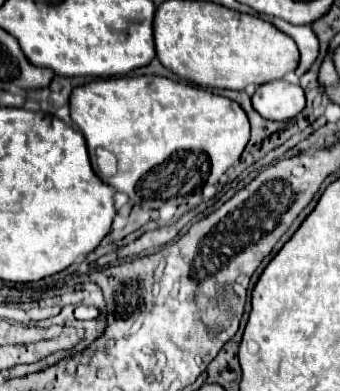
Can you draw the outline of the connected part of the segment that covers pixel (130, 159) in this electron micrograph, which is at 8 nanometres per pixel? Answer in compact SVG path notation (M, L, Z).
M140 75L140 77L112 77L106 81L92 81L80 85L70 95L70 117L72 123L82 131L90 161L94 171L100 175L96 165L96 147L104 147L112 151L118 159L118 171L112 177L102 177L106 185L112 185L116 191L126 193L134 203L158 209L164 203L186 203L186 209L194 209L204 201L202 191L206 187L214 187L220 175L232 167L248 139L250 139L250 123L244 109L226 97L214 95L200 87L178 83L166 77L156 75Z

